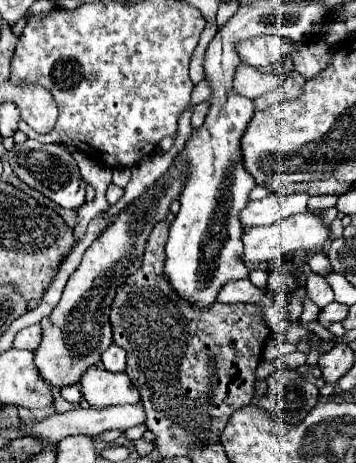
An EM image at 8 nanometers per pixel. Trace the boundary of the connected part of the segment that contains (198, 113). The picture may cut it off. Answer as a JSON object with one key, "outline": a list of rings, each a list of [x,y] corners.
{"outline":[[[205,101],[205,103],[195,105],[195,109],[193,109],[193,114],[191,117],[192,127],[201,127],[201,123],[203,123],[203,119],[205,119],[207,111],[209,111],[209,103],[207,103],[207,101]]]}

